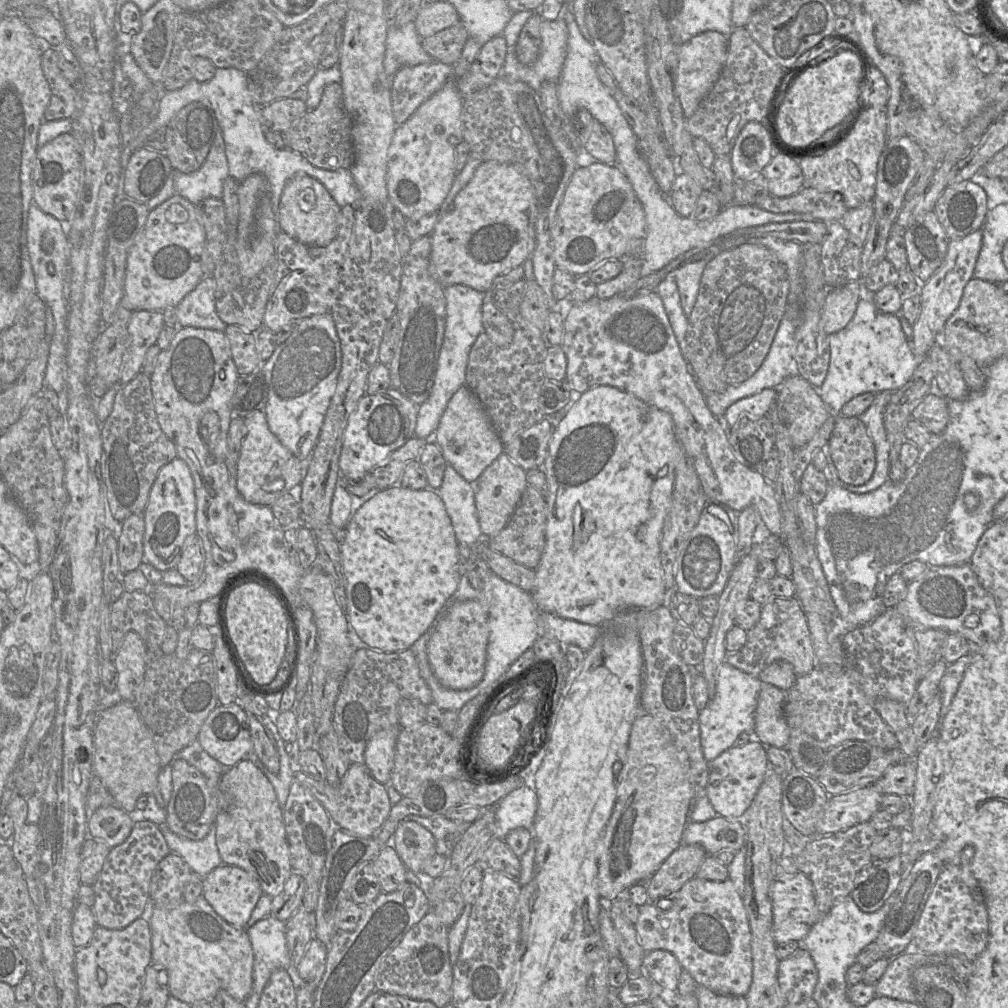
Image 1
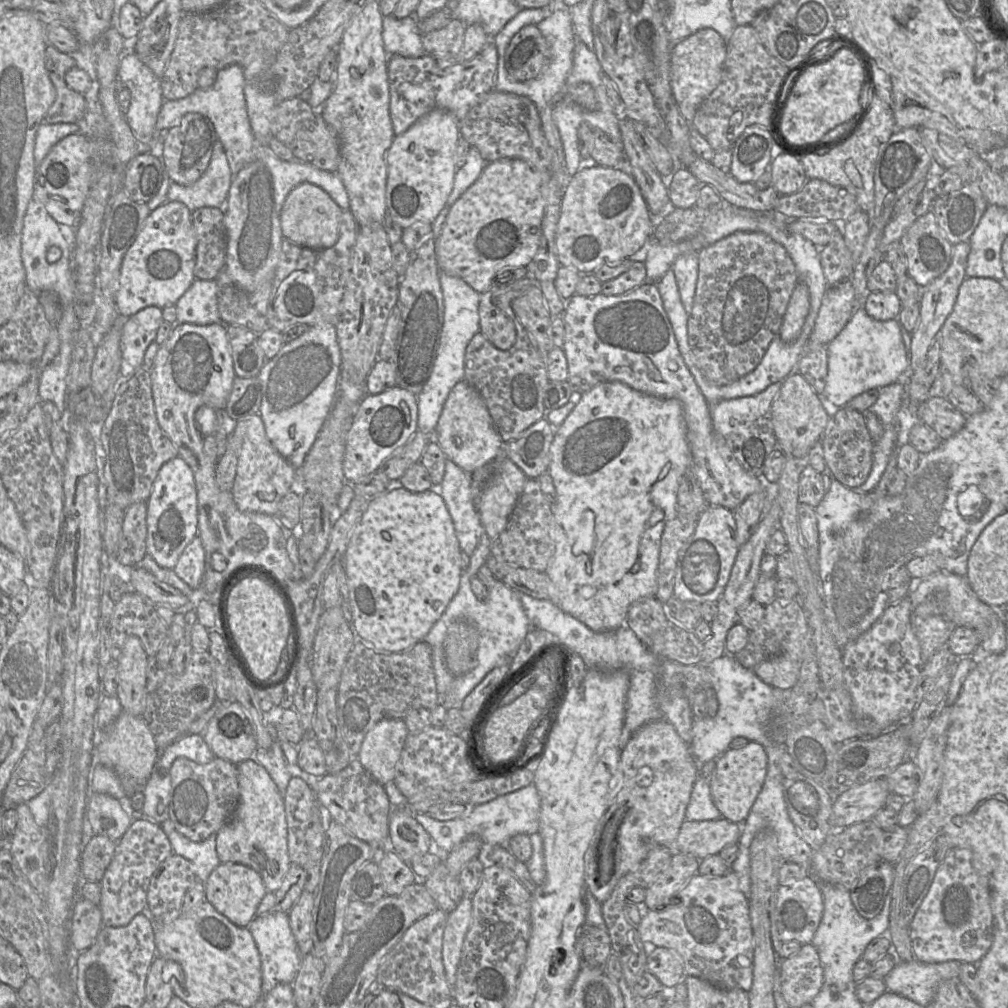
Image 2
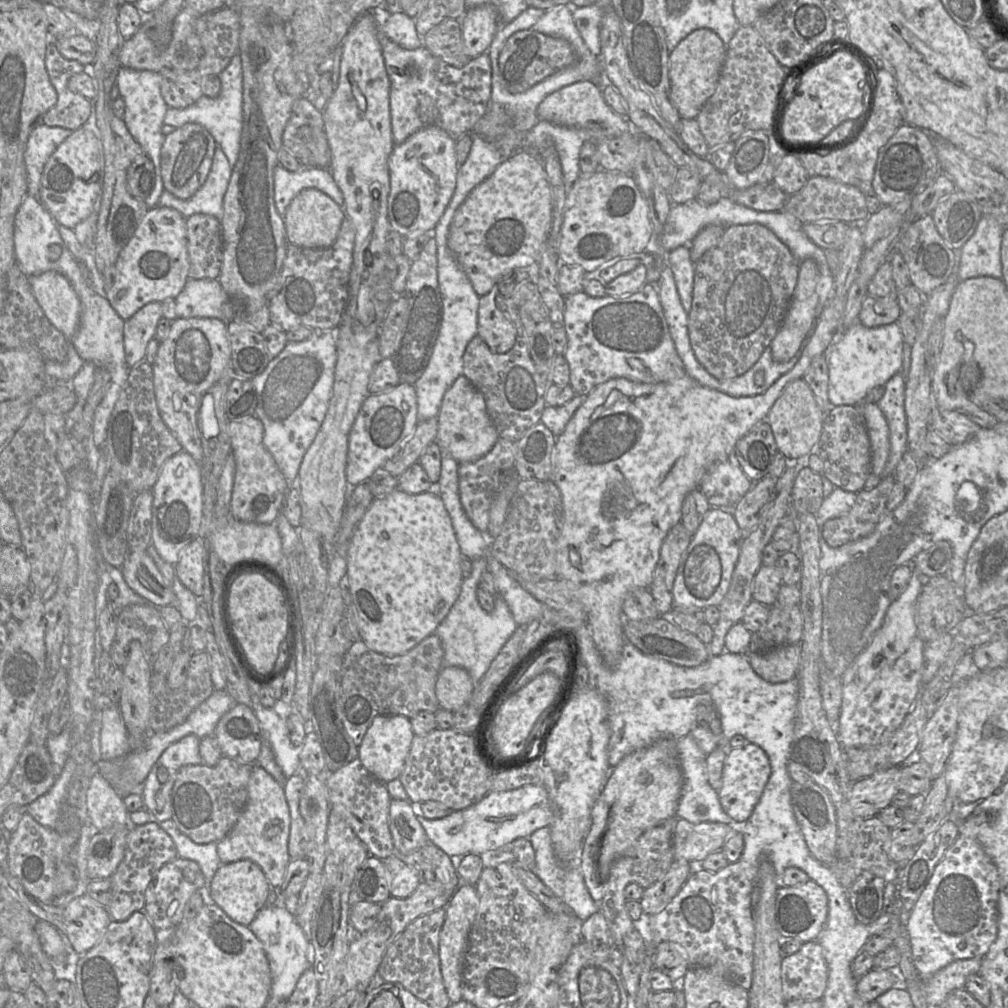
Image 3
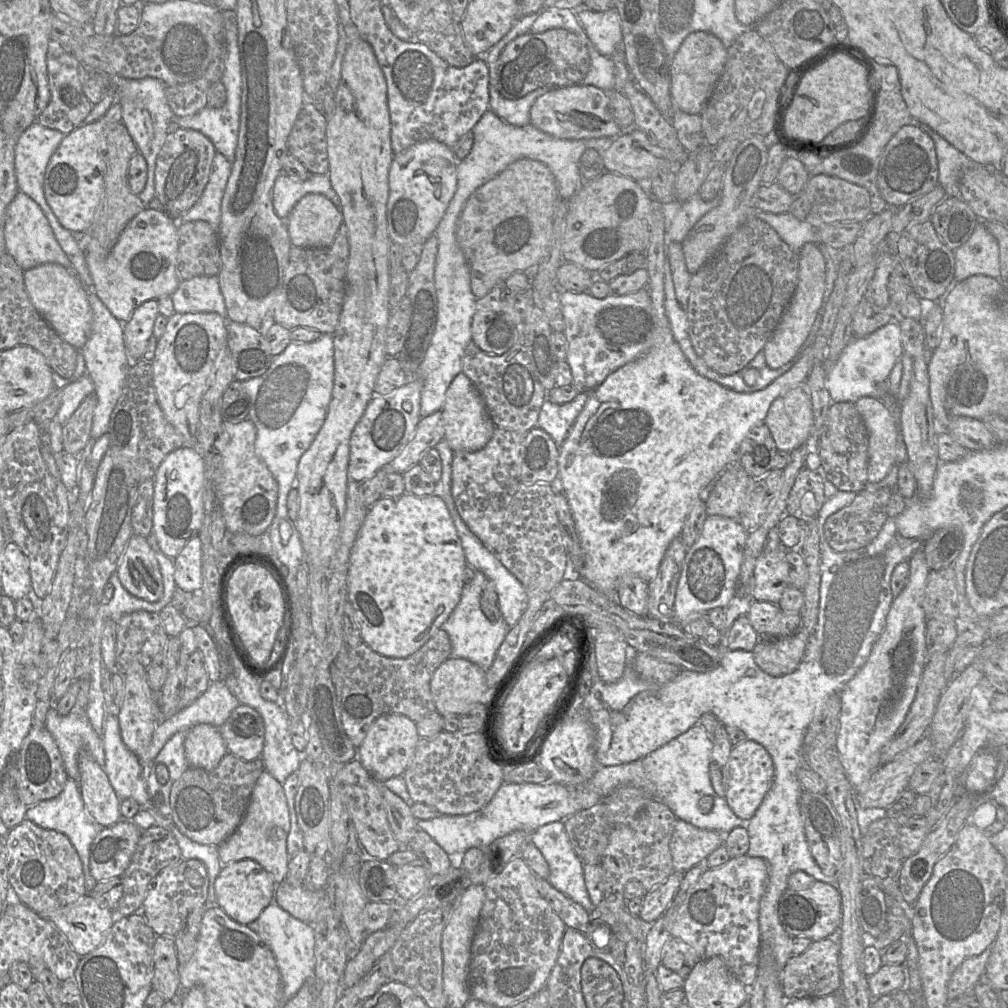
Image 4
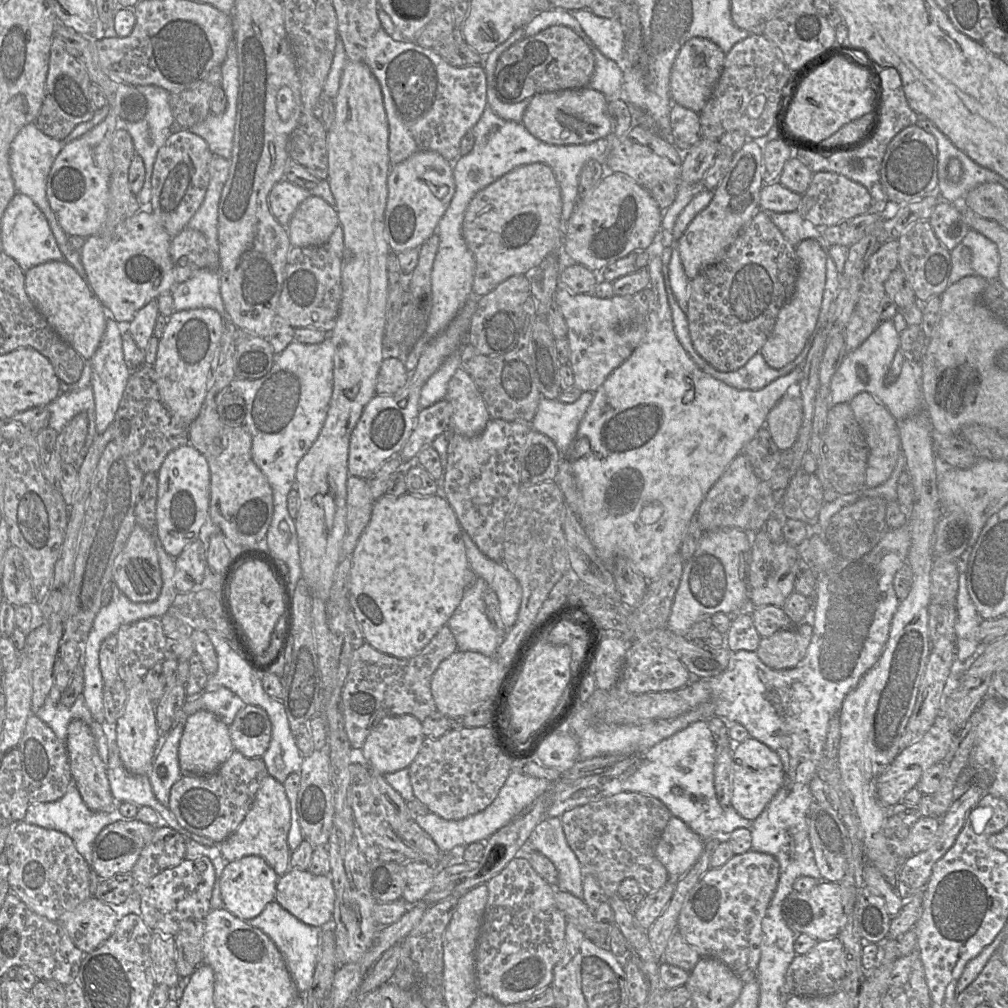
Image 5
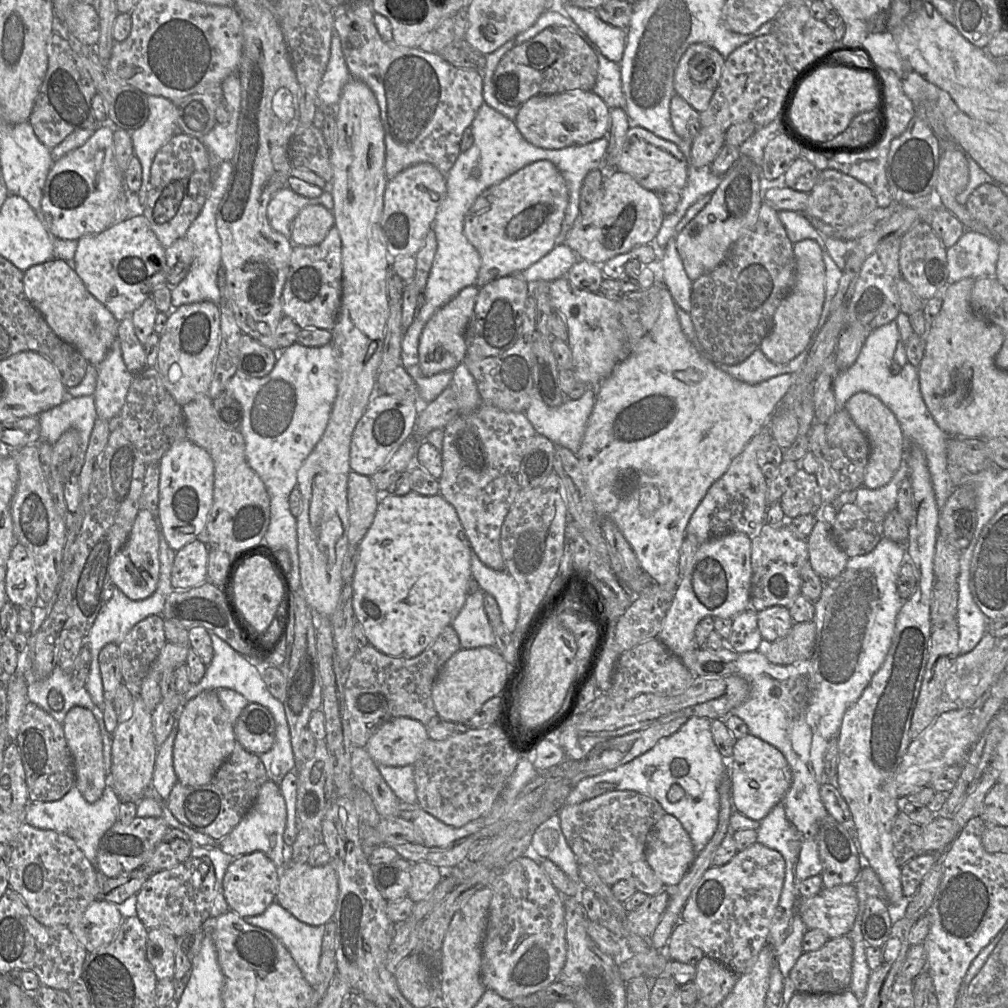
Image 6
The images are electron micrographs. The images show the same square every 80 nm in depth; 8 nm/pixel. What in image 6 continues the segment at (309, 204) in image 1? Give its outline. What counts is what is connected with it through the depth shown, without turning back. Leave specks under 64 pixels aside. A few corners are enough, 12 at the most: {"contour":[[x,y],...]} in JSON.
{"contour":[[322,205],[295,217],[291,242],[320,244],[335,225]]}

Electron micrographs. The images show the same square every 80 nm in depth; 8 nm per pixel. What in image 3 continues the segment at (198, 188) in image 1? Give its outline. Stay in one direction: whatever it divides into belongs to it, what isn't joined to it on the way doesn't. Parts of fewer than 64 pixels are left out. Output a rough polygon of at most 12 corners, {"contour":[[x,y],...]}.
{"contour":[[216,146],[204,184],[188,199],[164,189],[158,206],[221,220],[232,167]]}

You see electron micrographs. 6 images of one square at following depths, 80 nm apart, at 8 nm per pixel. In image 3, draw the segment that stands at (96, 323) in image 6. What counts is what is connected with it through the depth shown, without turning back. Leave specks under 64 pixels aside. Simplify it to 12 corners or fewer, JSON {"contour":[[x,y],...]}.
{"contour":[[56,271],[28,276],[49,321],[71,340],[81,303]]}

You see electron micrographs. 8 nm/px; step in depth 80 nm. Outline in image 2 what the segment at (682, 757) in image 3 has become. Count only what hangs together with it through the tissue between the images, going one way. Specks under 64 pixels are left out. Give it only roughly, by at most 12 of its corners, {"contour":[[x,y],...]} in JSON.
{"contour":[[694,782],[685,817],[690,821],[722,817],[709,782]]}

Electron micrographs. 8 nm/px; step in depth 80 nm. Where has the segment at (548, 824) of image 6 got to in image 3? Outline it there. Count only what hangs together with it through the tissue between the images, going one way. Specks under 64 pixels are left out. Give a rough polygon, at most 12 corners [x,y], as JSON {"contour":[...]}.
{"contour":[[550,827],[528,837],[532,872],[586,921],[600,911],[579,863],[555,856]]}

